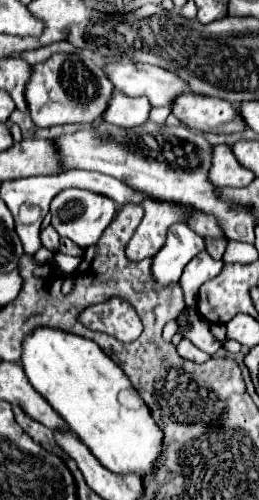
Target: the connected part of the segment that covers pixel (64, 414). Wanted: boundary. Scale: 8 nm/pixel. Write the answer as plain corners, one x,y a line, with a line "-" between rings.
35,328
21,342
21,366
31,386
53,406
53,410
65,420
69,430
81,438
81,442
93,452
93,456
115,474
135,472
139,478
153,472
153,462
161,454
163,432
151,418
149,408
131,386
125,372
91,340
57,330
57,328

